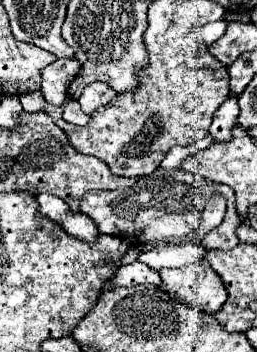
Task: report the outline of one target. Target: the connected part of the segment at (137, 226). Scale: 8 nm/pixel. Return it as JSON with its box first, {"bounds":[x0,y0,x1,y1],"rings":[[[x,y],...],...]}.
{"bounds":[80,170,240,250],"rings":[[[154,170],[154,174],[138,180],[134,186],[126,190],[92,190],[82,196],[80,202],[80,212],[90,216],[94,220],[96,228],[102,234],[110,234],[116,238],[126,240],[130,246],[142,246],[146,242],[156,242],[164,238],[190,238],[194,236],[202,212],[208,206],[208,200],[220,194],[226,198],[227,211],[218,228],[214,228],[212,234],[204,234],[202,238],[198,236],[198,244],[202,244],[206,250],[230,250],[238,244],[236,238],[236,228],[240,226],[240,216],[236,212],[236,202],[234,202],[234,190],[226,184],[212,184],[200,186],[200,178],[194,174],[186,174],[184,170]]]}

